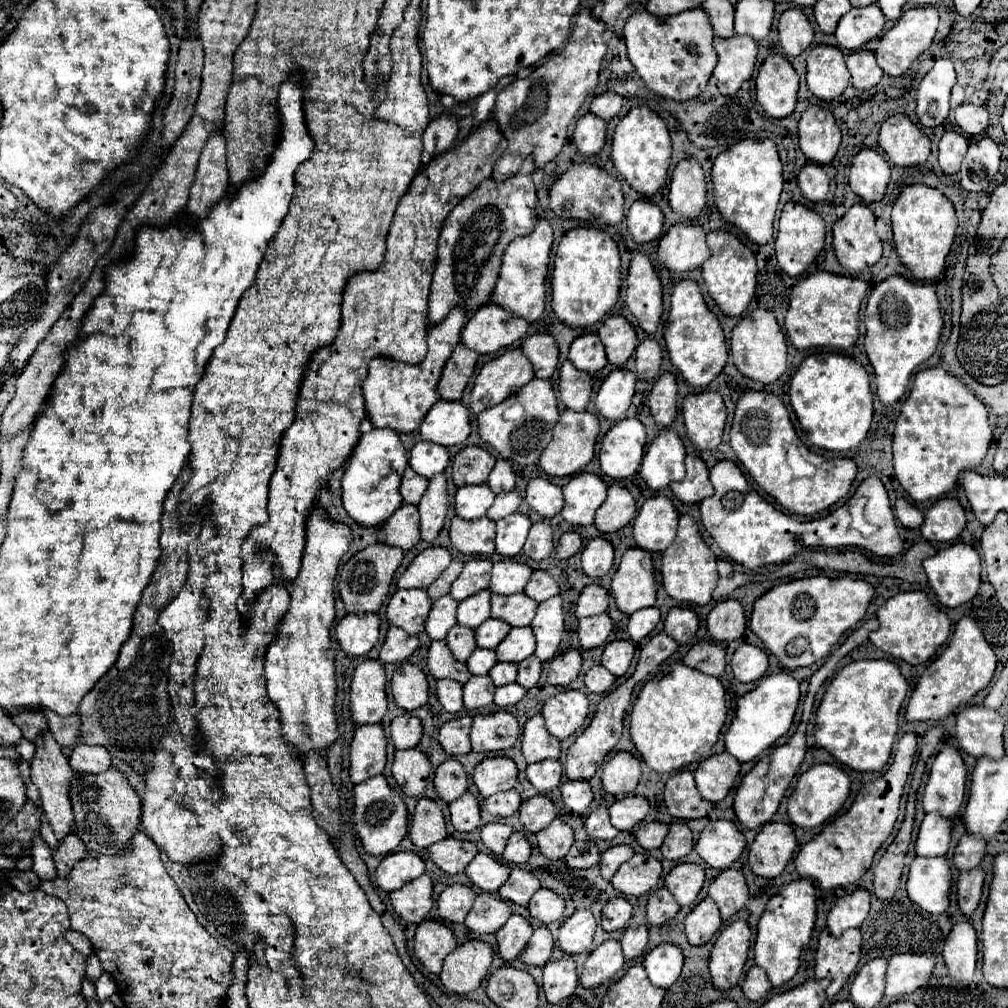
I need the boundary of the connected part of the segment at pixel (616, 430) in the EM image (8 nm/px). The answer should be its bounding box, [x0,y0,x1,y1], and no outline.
[599,419,645,481]

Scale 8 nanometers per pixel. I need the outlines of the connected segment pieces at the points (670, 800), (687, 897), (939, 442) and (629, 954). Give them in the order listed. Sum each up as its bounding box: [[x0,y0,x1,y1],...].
[[665,771,713,819],[665,863,705,907],[895,367,993,501],[621,925,649,961]]

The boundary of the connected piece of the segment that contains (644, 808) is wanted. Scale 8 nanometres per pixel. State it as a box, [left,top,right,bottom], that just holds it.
[609,795,649,831]

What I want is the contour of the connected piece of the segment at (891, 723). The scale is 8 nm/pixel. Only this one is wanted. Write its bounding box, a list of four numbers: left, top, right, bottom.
[817,659,907,771]

